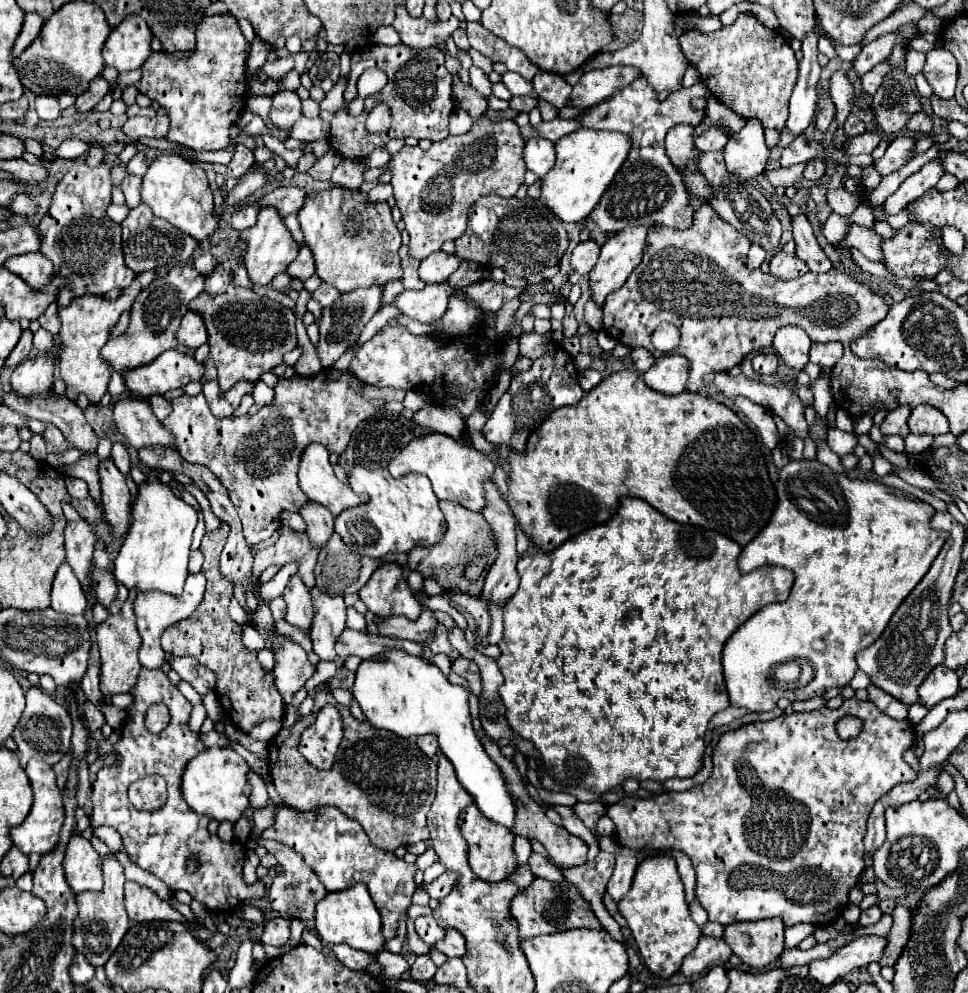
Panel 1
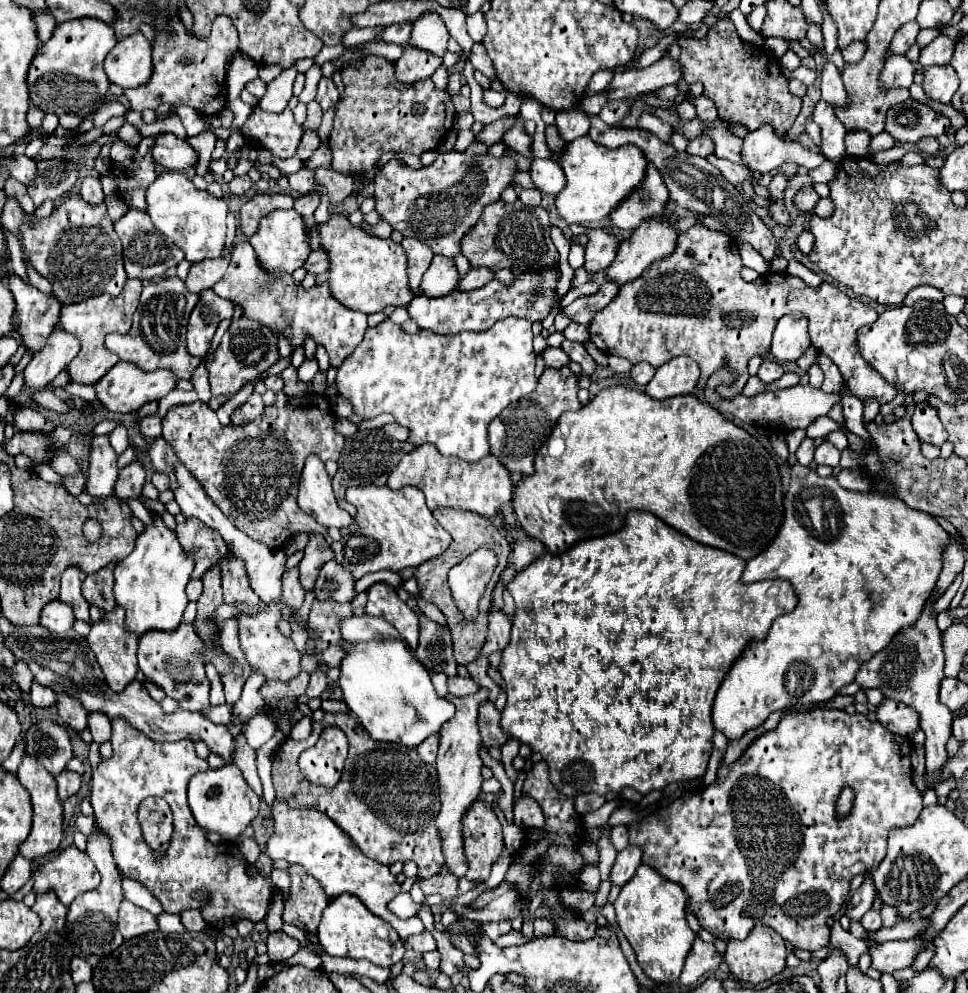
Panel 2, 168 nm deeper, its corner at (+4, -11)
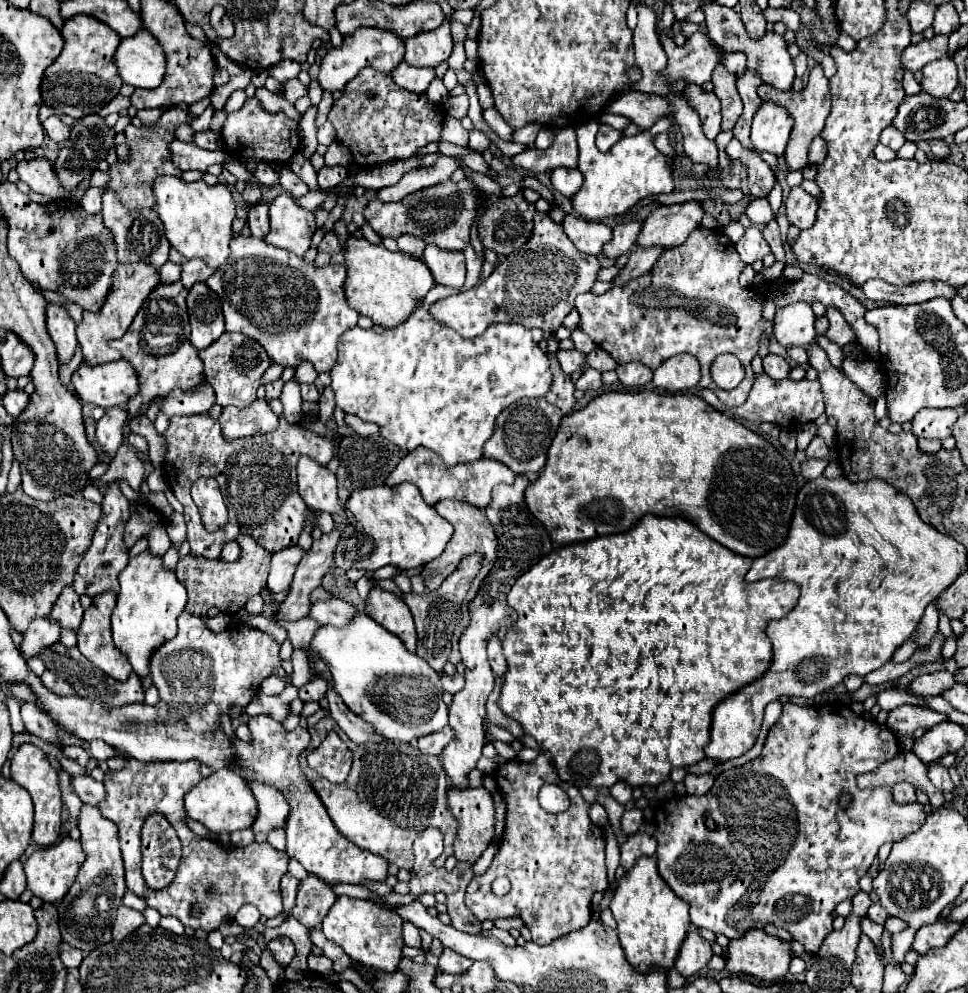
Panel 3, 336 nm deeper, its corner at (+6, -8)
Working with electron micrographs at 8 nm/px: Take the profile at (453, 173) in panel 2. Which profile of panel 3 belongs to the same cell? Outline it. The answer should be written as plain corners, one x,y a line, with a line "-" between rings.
465,177
463,181
447,179
445,183
419,189
395,203
383,203
381,199
373,197
367,203
363,215
369,221
369,225
373,227
373,231
379,233
381,237
397,239
401,233
411,233
411,235
423,239
425,243
433,243
447,251
463,253
469,245
469,239
471,239
469,233
471,233
471,227
473,227
481,207
483,207
481,189
475,185
473,179

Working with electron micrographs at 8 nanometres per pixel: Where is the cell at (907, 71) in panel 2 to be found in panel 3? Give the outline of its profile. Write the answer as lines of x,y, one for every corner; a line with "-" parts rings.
935,35
931,41
923,39
917,45
909,45
901,55
901,65
905,71
917,73
929,61
945,57
945,53
947,53
947,35

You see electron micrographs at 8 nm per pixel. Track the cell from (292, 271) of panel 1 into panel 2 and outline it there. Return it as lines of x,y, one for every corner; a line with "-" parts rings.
317,248
309,254
307,262
305,262
305,268
311,272
311,274
321,274
321,272
327,272
327,252
323,248

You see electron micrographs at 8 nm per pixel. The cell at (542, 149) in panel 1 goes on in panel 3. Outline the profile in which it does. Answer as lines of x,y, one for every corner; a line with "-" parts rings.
557,167
551,171
551,185
555,191
559,191
565,197
573,195
573,191
577,191
577,187
581,187
581,173
577,169

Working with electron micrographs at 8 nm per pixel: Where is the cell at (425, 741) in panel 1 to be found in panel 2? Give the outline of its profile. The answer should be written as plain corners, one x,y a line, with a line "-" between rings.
439,734
427,738
423,744
417,746
417,752
419,752
421,760
423,760
423,762
429,762
429,764
435,762
435,758
437,758
437,750
439,750

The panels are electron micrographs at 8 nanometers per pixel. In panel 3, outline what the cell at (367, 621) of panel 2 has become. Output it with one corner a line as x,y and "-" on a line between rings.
327,599
327,601
317,601
315,605
311,605
309,615
317,619
321,625
347,627
359,615
359,609
349,605
343,599

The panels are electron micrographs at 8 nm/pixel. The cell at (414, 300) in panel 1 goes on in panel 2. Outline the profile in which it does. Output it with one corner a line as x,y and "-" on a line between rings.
555,264
555,266
551,266
551,270
543,270
543,274
533,272
533,270
523,272
521,276
515,276
511,280
511,284
491,280
489,284
485,284
479,290
451,292
441,298
427,298
425,294
419,294
413,298
413,302
407,306
407,310
409,310
409,316
419,324
419,328
431,330
435,334
483,332
507,316
527,318
529,322
543,322
557,304
559,278
561,278
559,264

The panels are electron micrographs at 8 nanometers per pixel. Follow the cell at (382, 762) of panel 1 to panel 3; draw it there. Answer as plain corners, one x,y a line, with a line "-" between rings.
325,717
311,727
311,743
299,755
299,765
311,781
315,793
323,801
335,827
361,849
377,853
389,863
395,863
397,867
413,869
413,841
417,839
419,831
423,831
427,823
431,823
431,827
437,827
447,839
447,855
441,855
435,861
437,867
443,867
441,863
445,863
453,855
457,821
447,805
449,783
445,779
439,757
423,755
417,747
409,743
387,741
357,745
343,733
341,739
353,753
353,767
349,777
341,785
331,785
329,781
321,781
321,777
313,773
305,761
305,755
315,749
329,731
335,731
337,735
343,733
331,717

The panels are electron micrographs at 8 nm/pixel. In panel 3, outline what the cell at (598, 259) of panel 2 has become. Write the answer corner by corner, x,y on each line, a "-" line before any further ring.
629,221
629,223
617,225
613,229
613,239
603,245
601,255
617,259
617,257
629,253
633,249
633,243
635,243
639,231
641,231
641,221

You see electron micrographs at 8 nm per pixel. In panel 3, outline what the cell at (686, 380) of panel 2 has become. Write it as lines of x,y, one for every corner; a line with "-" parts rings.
675,355
661,363
653,373
653,387
665,393
687,391
699,383
701,367
693,355

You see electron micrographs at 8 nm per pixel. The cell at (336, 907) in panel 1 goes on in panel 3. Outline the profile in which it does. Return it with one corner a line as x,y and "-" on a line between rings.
341,895
333,903
331,911
325,915
321,929
325,937
337,943
353,961
359,961
365,967
371,967
377,971
395,973
397,963
401,961
401,949
403,949
401,925
403,925
403,919
395,911
381,907
373,901
351,899

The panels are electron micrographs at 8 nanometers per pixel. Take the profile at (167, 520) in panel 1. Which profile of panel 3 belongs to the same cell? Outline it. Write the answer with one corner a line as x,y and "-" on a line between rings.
149,549
129,559
127,567
119,573
119,583
121,591
117,593
117,607
111,617
113,641
129,657
133,671
145,677
153,649
177,635
177,617
185,609
187,589
173,569
163,567
163,557
153,555

